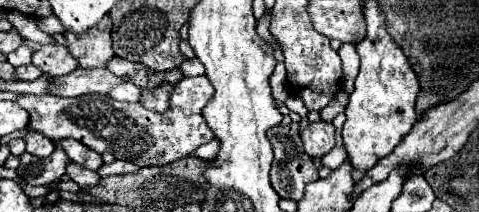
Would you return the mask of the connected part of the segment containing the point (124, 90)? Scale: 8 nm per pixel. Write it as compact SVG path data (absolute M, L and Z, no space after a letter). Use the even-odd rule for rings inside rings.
M121 82L109 92L109 96L113 100L121 100L121 102L137 102L139 100L139 88L131 82Z

